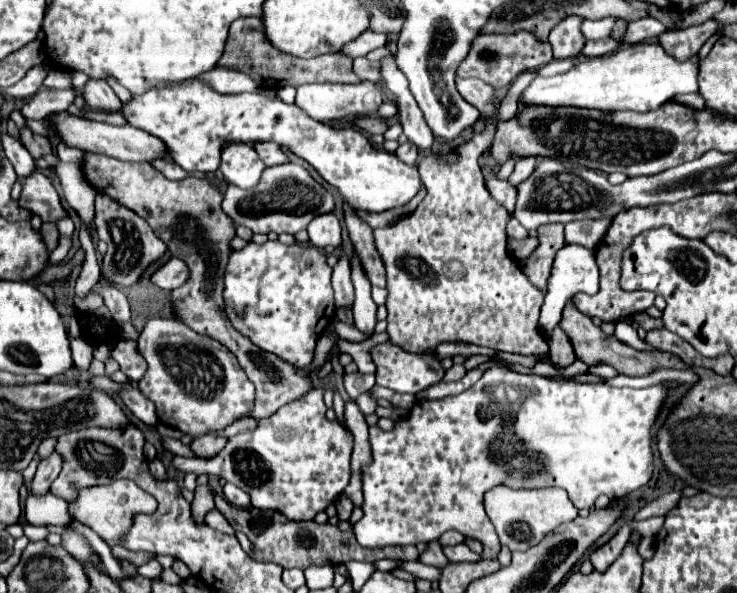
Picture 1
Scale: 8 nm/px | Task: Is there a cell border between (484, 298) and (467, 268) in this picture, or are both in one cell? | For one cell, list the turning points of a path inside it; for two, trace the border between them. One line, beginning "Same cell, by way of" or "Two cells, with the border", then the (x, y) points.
Same cell, by way of (485, 297)

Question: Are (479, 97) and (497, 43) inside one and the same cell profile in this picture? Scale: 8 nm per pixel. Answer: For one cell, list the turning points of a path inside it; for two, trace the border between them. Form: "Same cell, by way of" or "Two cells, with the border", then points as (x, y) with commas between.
Two cells, with the border (456, 77), (462, 79), (481, 79), (483, 80), (483, 82), (490, 84), (490, 87), (496, 89), (498, 93)

